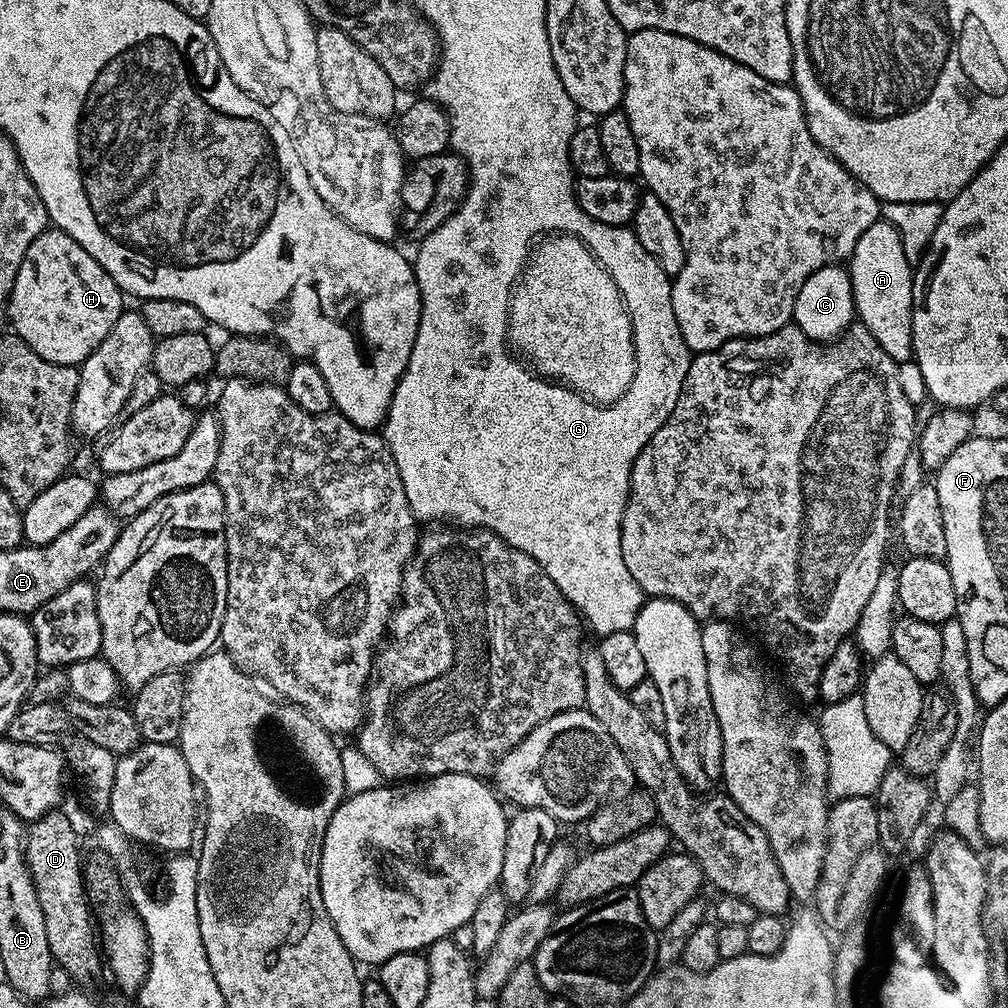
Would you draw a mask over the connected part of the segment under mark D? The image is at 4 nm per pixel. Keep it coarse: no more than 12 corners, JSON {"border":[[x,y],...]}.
{"border":[[71,818],[27,825],[53,961],[73,985],[100,980]]}

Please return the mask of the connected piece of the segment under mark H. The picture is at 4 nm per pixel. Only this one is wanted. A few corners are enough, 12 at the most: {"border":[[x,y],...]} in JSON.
{"border":[[45,228],[14,278],[8,324],[79,366],[125,293],[70,234]]}

